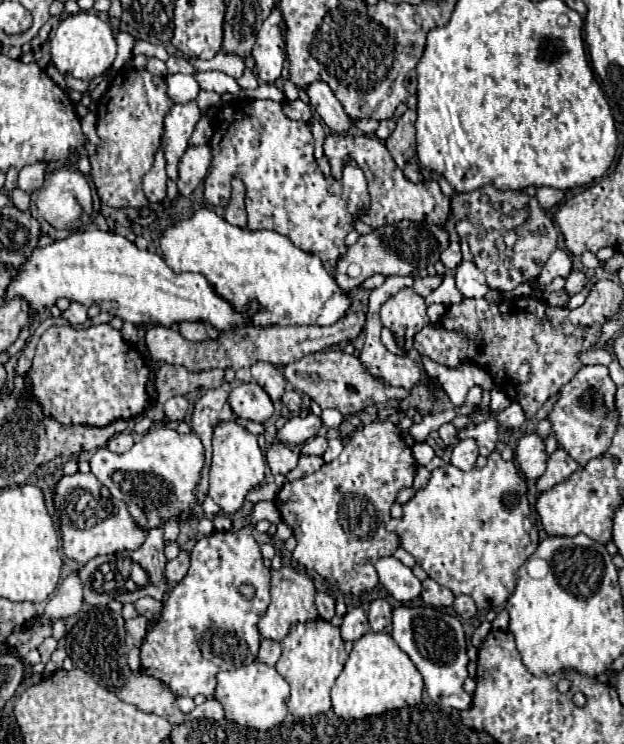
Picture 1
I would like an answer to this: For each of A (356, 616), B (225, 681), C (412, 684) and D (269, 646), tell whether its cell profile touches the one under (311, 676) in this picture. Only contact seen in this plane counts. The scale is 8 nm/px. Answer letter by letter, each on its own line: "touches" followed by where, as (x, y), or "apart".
A: touches (340, 634)
B: touches (288, 684)
C: touches (335, 680)
D: touches (280, 653)

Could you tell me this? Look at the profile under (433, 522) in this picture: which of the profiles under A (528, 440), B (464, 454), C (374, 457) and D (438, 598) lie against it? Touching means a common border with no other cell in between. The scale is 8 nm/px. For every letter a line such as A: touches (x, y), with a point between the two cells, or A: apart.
A: touches (520, 470)
B: touches (460, 468)
C: touches (392, 532)
D: touches (442, 585)

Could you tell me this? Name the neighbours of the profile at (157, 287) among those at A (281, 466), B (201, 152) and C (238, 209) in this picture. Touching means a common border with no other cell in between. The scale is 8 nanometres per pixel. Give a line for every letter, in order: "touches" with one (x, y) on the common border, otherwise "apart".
A: apart
B: apart
C: apart

